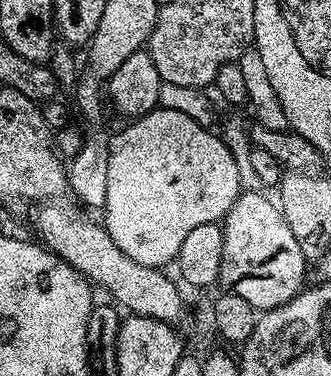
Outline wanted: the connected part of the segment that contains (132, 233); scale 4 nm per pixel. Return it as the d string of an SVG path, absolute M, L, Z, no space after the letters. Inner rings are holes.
M156 108L145 116L128 121L124 129L110 139L108 188L105 189L101 221L107 227L109 236L113 236L113 244L117 244L129 260L156 268L176 261L185 236L189 236L197 224L219 222L226 218L229 208L233 208L239 199L240 159L213 131L183 112Z

